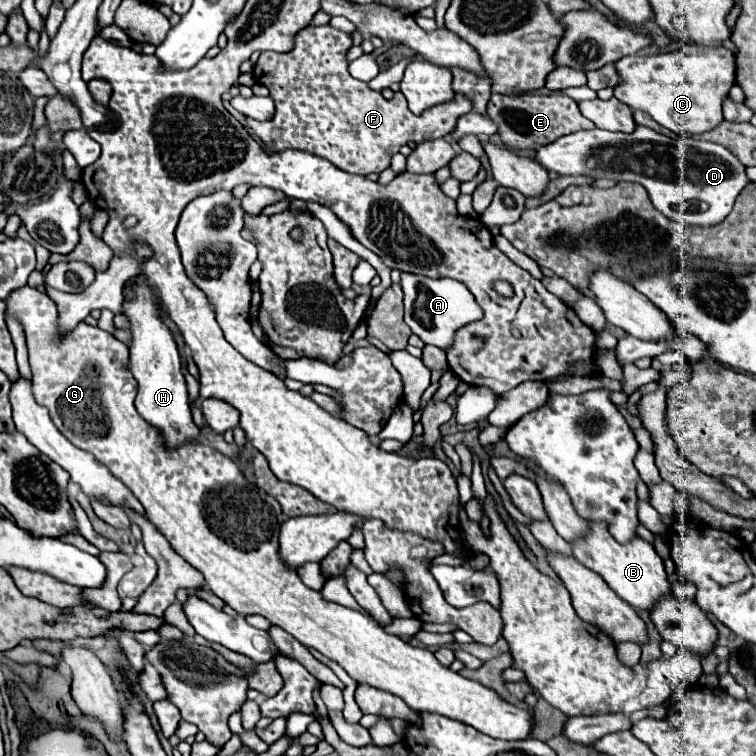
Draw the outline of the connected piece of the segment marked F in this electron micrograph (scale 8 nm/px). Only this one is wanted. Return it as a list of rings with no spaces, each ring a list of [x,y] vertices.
[[[325,25],[301,31],[301,35],[297,35],[295,49],[289,53],[261,53],[253,75],[271,91],[275,115],[265,123],[251,119],[249,127],[263,144],[273,151],[288,148],[305,150],[331,159],[335,167],[347,173],[369,175],[385,171],[391,165],[391,157],[403,143],[421,143],[449,135],[449,131],[455,129],[457,119],[473,109],[471,99],[455,93],[451,101],[425,109],[419,117],[413,115],[401,91],[387,101],[367,83],[349,75],[345,53],[351,45],[353,39],[349,33]]]

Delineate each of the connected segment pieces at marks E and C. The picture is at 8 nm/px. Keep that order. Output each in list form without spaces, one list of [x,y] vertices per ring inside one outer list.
[[[561,93],[553,95],[521,95],[521,97],[505,97],[505,95],[491,95],[487,105],[487,115],[499,125],[499,137],[507,147],[513,149],[539,149],[547,143],[553,143],[555,139],[583,131],[593,129],[593,123],[589,123],[577,103]]]
[[[685,45],[679,51],[655,57],[629,55],[619,59],[615,67],[625,79],[615,89],[615,97],[631,109],[647,111],[659,125],[681,135],[715,129],[723,121],[721,103],[735,83],[735,57],[725,47]]]

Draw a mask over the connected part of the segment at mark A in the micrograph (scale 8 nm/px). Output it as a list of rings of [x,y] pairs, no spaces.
[[[401,273],[401,287],[405,293],[405,323],[425,343],[447,351],[453,345],[455,333],[467,323],[483,317],[481,307],[475,303],[471,291],[453,279],[425,279],[417,275]]]

